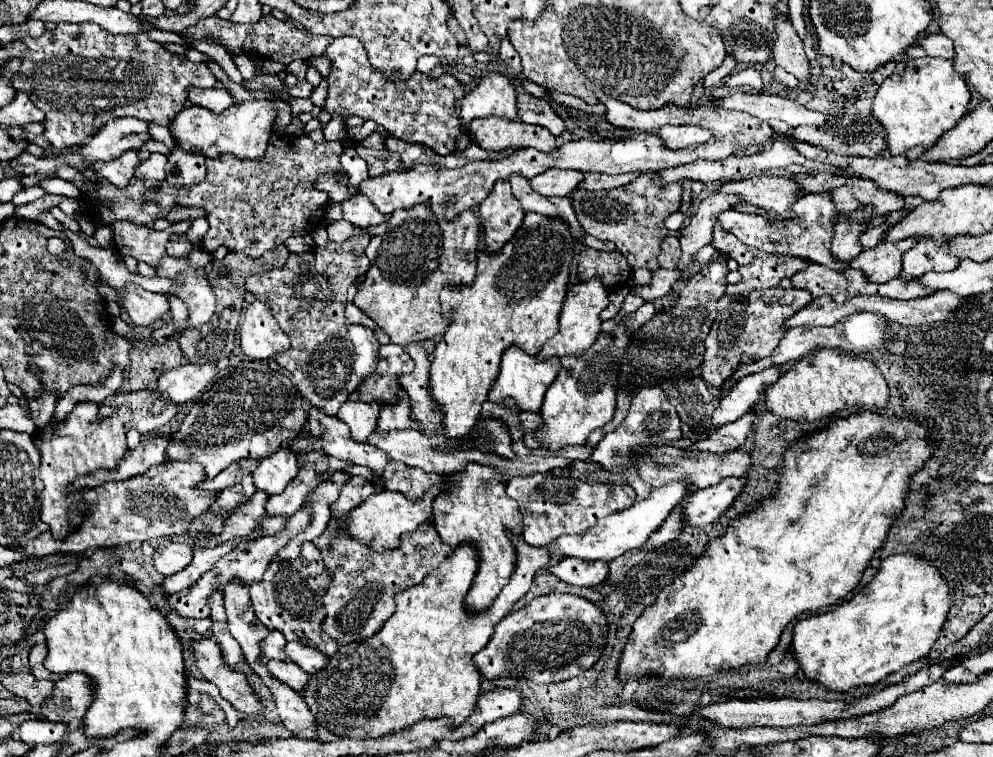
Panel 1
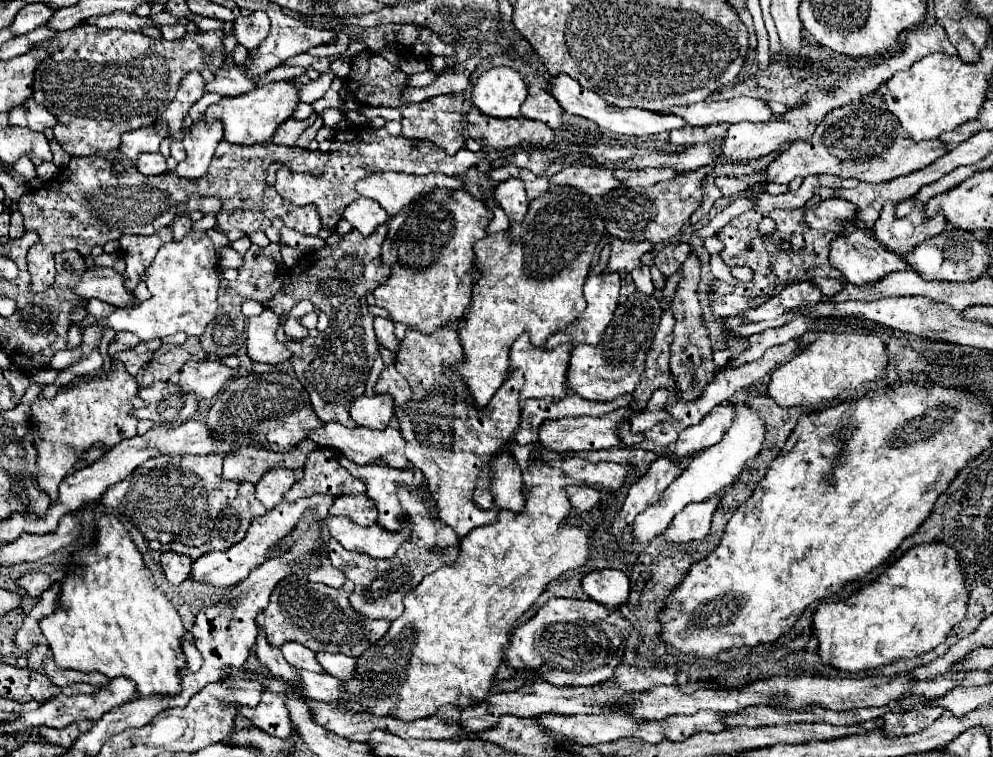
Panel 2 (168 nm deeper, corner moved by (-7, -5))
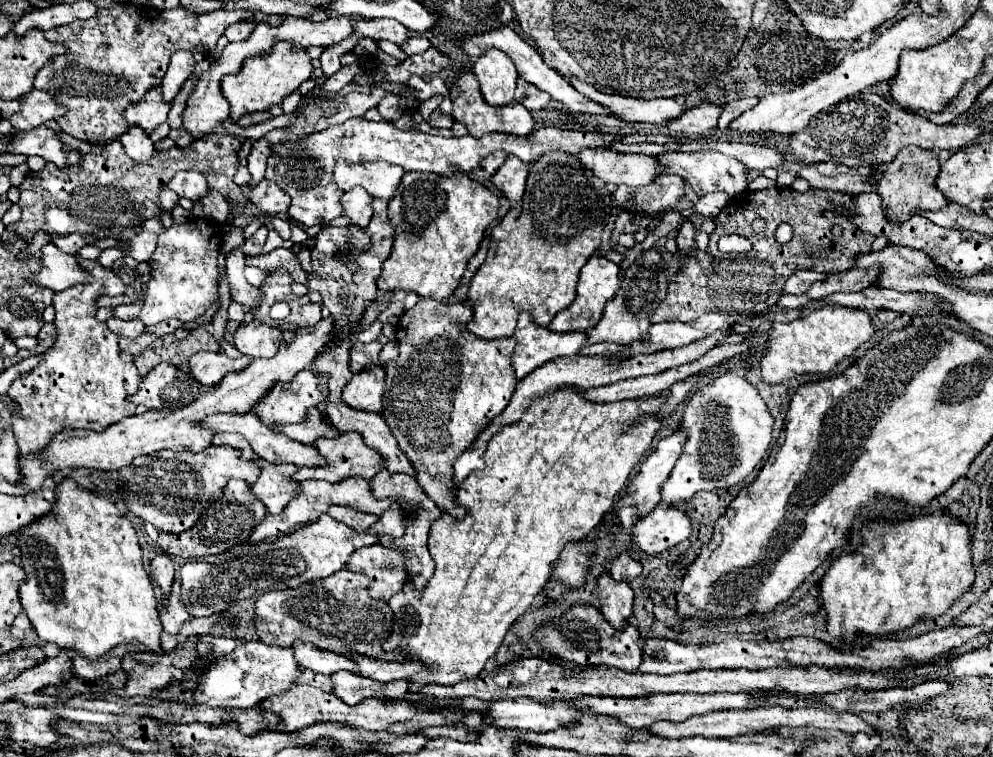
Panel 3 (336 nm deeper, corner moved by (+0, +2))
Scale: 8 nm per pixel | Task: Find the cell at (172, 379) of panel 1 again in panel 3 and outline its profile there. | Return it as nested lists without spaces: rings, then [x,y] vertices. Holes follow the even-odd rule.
[[[198,352],[190,358],[192,376],[206,386],[216,386],[228,372],[242,370],[252,362],[248,356],[230,358],[224,352]]]

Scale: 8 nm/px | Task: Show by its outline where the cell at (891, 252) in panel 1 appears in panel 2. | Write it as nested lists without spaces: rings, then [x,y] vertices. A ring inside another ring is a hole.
[[[887,203],[881,211],[881,217],[875,221],[871,229],[873,239],[879,241],[885,249],[893,251],[895,255],[907,255],[917,243],[939,235],[947,229],[947,221],[943,215],[925,217],[925,207],[915,207],[907,217],[895,217],[895,203]]]

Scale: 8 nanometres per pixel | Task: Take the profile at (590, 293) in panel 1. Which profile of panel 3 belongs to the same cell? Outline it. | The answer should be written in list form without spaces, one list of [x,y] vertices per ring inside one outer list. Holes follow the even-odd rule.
[[[594,254],[586,266],[580,272],[580,282],[578,282],[578,294],[576,300],[562,312],[556,314],[556,318],[550,322],[550,330],[554,332],[570,332],[570,330],[578,330],[578,332],[586,332],[588,328],[594,328],[600,322],[600,316],[604,314],[604,304],[616,294],[616,284],[618,284],[618,272],[620,268],[604,258]]]

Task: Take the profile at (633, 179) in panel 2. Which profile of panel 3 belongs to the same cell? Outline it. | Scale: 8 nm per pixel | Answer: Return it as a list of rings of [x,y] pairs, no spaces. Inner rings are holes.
[[[670,152],[662,154],[660,164],[666,166],[668,174],[678,174],[698,196],[706,196],[710,192],[726,192],[728,196],[736,196],[748,190],[748,168],[726,154],[720,152]]]

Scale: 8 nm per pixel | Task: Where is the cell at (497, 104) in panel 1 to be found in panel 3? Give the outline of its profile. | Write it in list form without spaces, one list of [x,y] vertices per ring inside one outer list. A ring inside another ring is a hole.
[[[490,48],[474,62],[472,70],[480,82],[484,100],[490,106],[506,106],[512,102],[518,72],[514,62],[504,52]]]

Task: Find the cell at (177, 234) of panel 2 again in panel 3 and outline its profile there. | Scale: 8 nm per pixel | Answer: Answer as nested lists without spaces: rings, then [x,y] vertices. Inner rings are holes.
[[[162,188],[162,192],[160,192],[160,204],[162,204],[164,210],[172,210],[178,204],[176,192],[172,192],[170,188]]]

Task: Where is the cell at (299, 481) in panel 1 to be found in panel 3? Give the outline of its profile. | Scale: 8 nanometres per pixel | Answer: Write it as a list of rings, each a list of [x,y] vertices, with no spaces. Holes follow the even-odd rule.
[[[346,432],[346,434],[340,434],[338,438],[332,438],[332,440],[320,438],[320,440],[316,440],[314,446],[322,456],[326,456],[328,464],[320,466],[320,468],[298,468],[298,472],[292,476],[294,480],[302,482],[302,480],[316,478],[316,480],[326,480],[326,482],[340,482],[348,476],[372,478],[376,472],[380,472],[380,468],[386,466],[386,460],[380,456],[380,452],[376,452],[376,448],[370,448],[368,444],[364,444],[364,440],[358,432]]]

